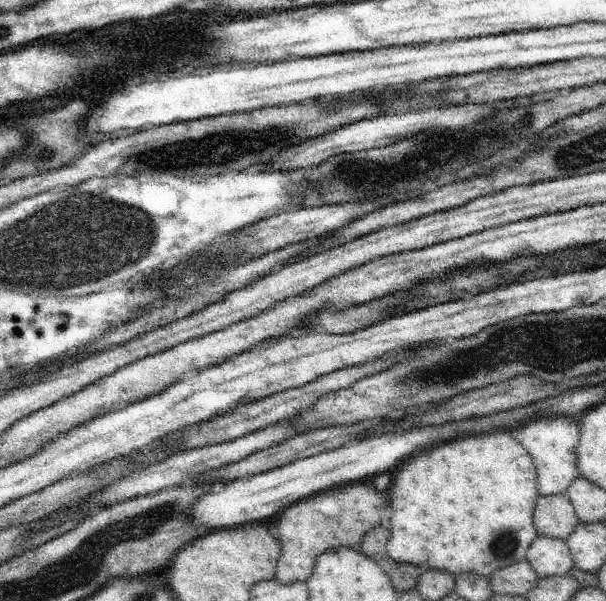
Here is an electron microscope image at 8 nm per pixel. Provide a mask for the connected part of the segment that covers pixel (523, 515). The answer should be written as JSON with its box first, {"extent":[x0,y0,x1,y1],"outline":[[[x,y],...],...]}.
{"extent":[387,430,540,579],"outline":[[[497,430],[490,434],[477,434],[471,437],[457,438],[455,441],[445,442],[443,445],[437,446],[432,450],[422,451],[410,458],[412,459],[408,465],[401,465],[404,469],[396,475],[392,487],[388,489],[390,491],[388,493],[390,495],[388,506],[392,508],[392,517],[390,517],[392,528],[389,531],[390,538],[387,542],[387,553],[393,561],[416,565],[423,572],[439,570],[456,577],[460,573],[474,571],[474,573],[480,573],[480,576],[490,579],[497,570],[527,560],[528,551],[531,549],[534,539],[539,536],[533,523],[533,512],[540,496],[537,491],[537,472],[532,457],[519,442],[515,441],[514,432]]]}

